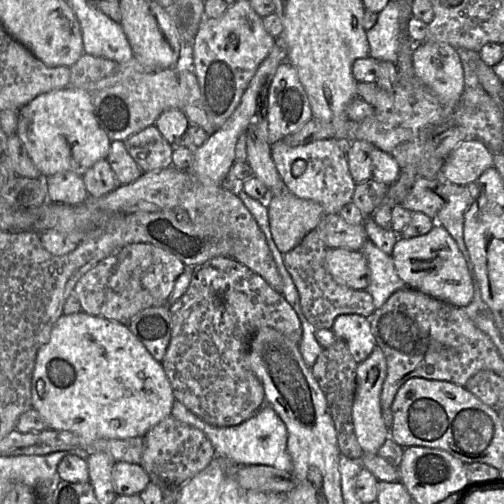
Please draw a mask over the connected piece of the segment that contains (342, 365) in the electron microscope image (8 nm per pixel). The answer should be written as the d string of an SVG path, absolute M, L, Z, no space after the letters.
M336 339L331 346L323 348L312 367L314 377L326 397L337 433L339 451L341 455L353 460L362 459L364 455L354 432L352 418L357 366L358 363L351 356L346 343L341 339Z

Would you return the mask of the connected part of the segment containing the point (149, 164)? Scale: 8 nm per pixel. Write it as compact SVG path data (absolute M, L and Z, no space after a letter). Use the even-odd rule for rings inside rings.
M155 124L131 135L124 143L144 173L173 166L173 146L161 135Z

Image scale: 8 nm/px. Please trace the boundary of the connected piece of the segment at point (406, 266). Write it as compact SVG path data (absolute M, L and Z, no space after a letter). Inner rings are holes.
M437 224L422 236L399 237L391 254L398 276L407 286L456 307L467 306L473 298L474 283L466 260L449 232Z

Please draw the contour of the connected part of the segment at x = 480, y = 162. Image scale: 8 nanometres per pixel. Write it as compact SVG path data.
M464 140L447 157L440 178L455 184L468 185L476 182L492 166L493 155L481 141Z

